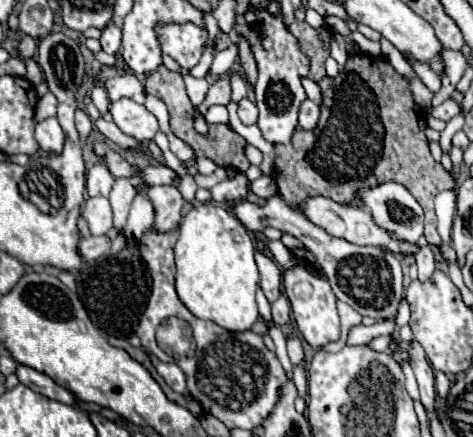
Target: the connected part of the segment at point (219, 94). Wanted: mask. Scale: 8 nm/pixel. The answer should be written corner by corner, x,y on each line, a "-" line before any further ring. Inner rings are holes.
217,80
213,86
209,86
209,92
197,110
201,110
201,114
205,114
207,108
211,108
215,104
225,106
229,102
231,102
231,84
227,80

